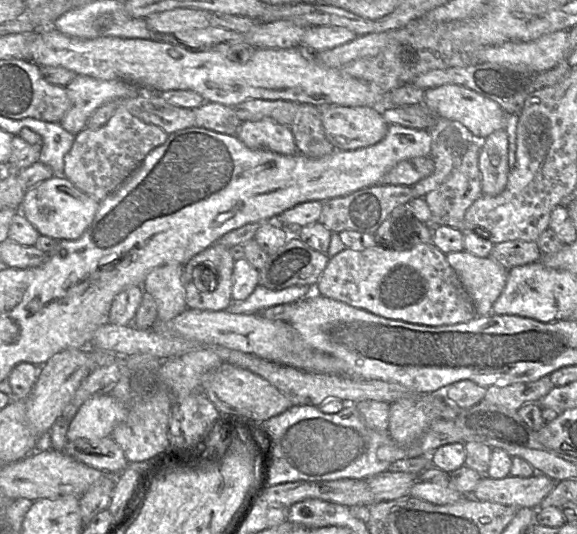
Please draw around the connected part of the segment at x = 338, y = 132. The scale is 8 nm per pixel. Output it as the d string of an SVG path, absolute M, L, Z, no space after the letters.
M362 106L321 107L327 139L335 149L355 150L376 144L387 134L389 124L381 112Z

